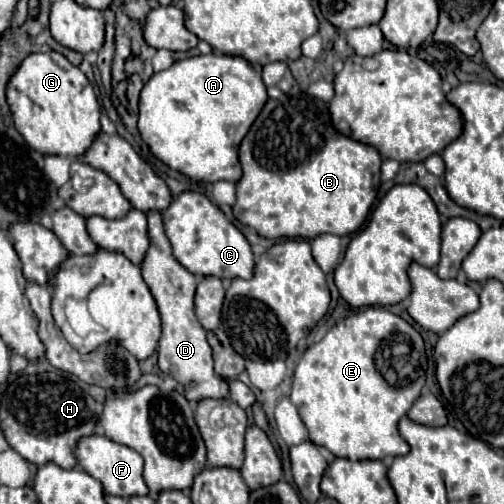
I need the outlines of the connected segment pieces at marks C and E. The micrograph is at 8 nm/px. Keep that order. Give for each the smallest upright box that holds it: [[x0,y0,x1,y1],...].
[[164,192,254,278],[290,306,426,460]]

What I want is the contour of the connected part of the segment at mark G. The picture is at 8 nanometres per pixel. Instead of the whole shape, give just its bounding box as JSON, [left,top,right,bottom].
[6,50,100,158]

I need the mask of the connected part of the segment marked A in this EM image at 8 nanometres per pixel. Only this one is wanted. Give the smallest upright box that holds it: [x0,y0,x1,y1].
[138,54,268,182]

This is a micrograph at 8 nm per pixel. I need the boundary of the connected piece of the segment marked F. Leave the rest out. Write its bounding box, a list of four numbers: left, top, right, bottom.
[74,434,148,496]

